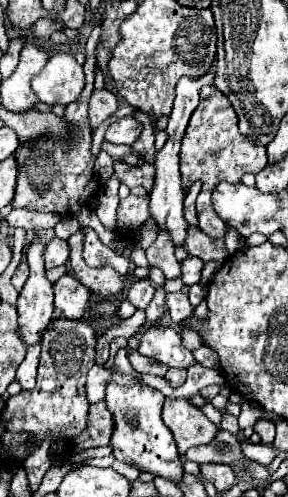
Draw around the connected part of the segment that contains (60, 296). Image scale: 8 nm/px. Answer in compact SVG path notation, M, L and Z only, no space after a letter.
M65 273L55 285L55 309L67 319L81 319L89 311L89 289L81 285L71 273Z

